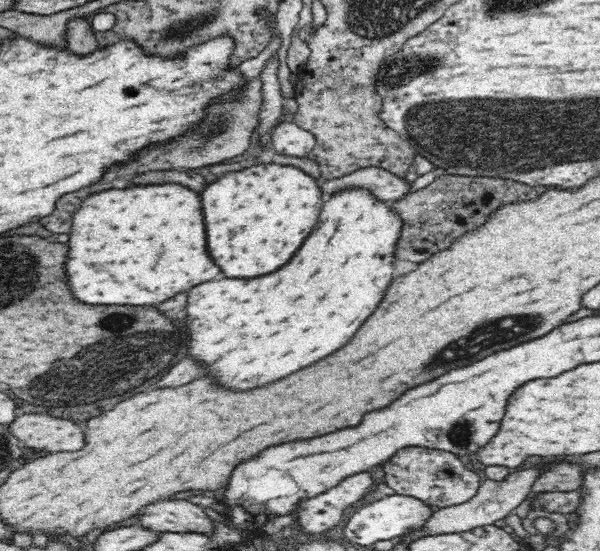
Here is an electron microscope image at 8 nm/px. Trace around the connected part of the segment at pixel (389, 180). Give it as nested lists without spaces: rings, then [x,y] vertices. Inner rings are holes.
[[[378,167],[362,168],[340,178],[321,180],[319,186],[322,186],[322,192],[326,194],[324,198],[344,189],[360,187],[370,190],[378,199],[389,203],[400,200],[410,192],[410,184],[404,177],[400,178]]]

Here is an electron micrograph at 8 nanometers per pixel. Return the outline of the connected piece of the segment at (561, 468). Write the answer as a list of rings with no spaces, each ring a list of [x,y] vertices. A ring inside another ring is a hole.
[[[544,464],[540,468],[538,478],[534,480],[531,491],[542,492],[570,492],[580,488],[584,482],[584,470],[578,464],[556,464],[548,466]]]

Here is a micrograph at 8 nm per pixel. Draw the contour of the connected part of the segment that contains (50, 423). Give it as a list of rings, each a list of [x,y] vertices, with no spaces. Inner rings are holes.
[[[24,413],[9,426],[9,431],[18,440],[34,450],[62,453],[84,448],[84,432],[66,418]]]

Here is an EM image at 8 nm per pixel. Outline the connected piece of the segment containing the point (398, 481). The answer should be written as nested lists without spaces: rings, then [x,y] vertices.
[[[405,446],[397,450],[380,468],[384,471],[385,483],[396,494],[417,498],[438,509],[468,502],[477,493],[482,480],[466,469],[456,454],[424,446]]]

